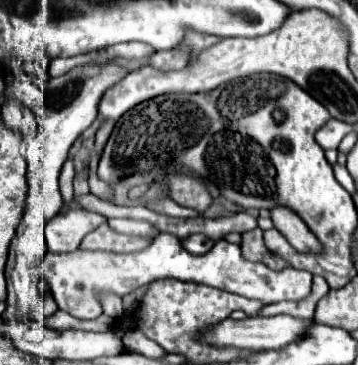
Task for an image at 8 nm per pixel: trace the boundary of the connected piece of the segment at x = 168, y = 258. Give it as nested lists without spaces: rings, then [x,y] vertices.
[[[160,233],[160,237],[156,237],[148,249],[132,255],[106,253],[106,251],[90,253],[82,249],[76,249],[72,253],[60,253],[60,255],[48,251],[40,263],[40,277],[48,281],[58,307],[80,319],[96,319],[104,313],[100,303],[102,293],[114,293],[118,297],[124,297],[136,291],[138,287],[144,287],[160,277],[176,277],[182,281],[206,283],[210,287],[224,289],[248,299],[258,299],[266,305],[278,301],[302,301],[312,293],[308,271],[300,271],[294,267],[272,271],[258,261],[248,261],[242,255],[240,245],[228,243],[224,239],[216,241],[210,253],[192,255],[176,241],[176,235],[172,233]]]

